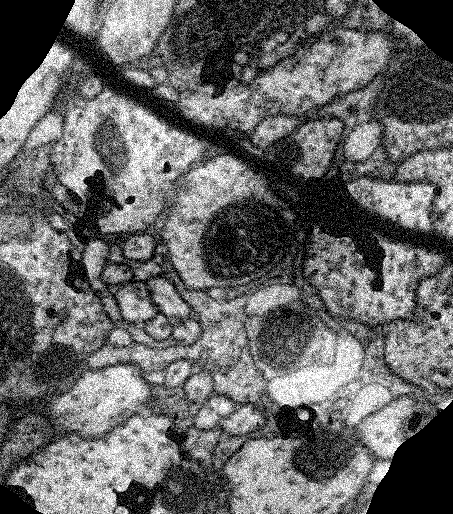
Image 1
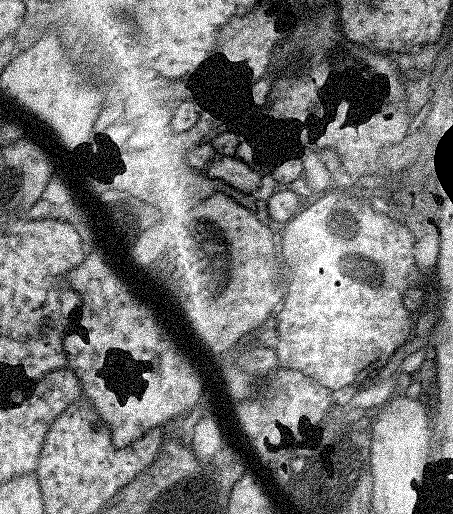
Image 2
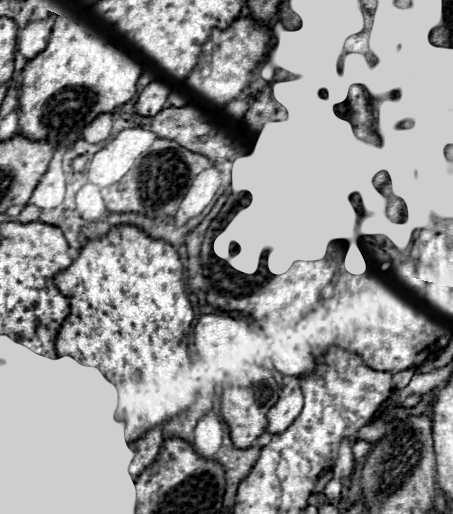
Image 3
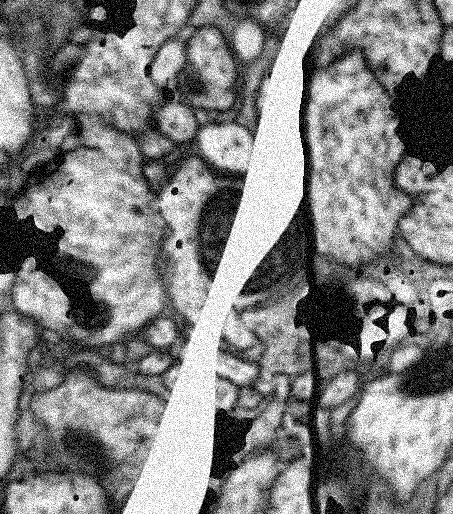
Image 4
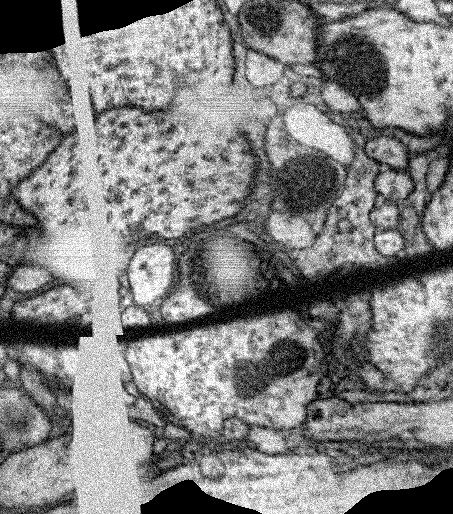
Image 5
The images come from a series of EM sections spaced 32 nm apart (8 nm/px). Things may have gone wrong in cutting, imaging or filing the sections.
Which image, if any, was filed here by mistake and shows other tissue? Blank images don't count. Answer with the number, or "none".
none

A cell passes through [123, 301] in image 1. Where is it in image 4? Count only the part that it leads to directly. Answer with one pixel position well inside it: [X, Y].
[220, 394]

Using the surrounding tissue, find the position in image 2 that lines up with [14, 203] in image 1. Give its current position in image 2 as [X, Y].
[416, 174]

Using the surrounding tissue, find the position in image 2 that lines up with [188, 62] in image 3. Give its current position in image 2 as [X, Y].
[210, 45]

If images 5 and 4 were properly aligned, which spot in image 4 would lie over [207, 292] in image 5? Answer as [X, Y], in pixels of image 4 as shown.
[213, 206]

